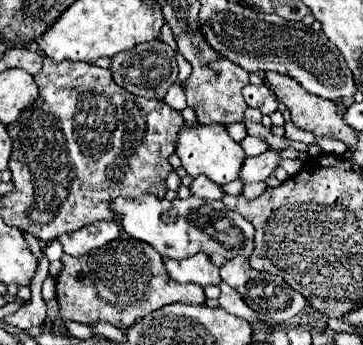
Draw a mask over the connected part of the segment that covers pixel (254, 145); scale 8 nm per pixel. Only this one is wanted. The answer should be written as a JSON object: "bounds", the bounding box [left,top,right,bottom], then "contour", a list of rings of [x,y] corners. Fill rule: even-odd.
{"bounds":[241,135,268,157],"contour":[[[250,135],[245,137],[245,140],[241,142],[241,146],[243,146],[243,150],[245,150],[246,157],[258,156],[268,148],[268,144],[261,138]]]}

